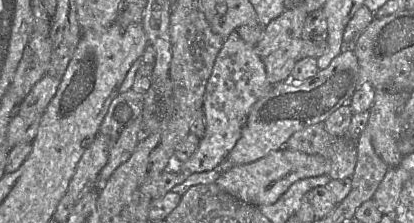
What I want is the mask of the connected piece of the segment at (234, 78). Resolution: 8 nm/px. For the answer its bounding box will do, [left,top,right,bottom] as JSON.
[177,31,272,175]

